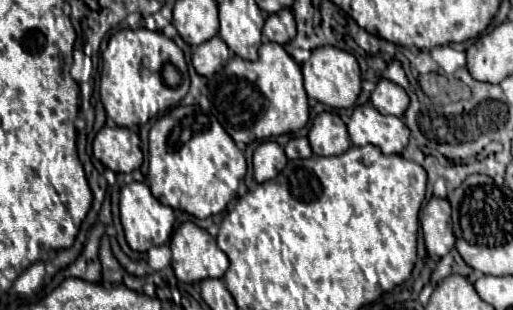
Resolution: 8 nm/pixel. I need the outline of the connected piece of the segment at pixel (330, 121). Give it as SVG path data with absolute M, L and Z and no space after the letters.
M322 112L320 116L316 116L308 132L308 140L312 152L318 156L338 156L352 146L346 124L340 120L340 116L330 112Z

